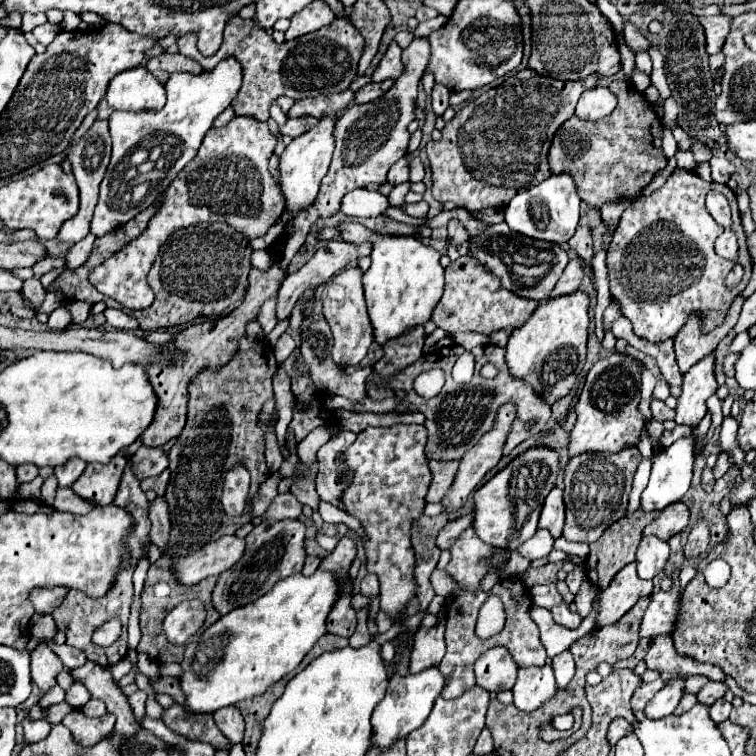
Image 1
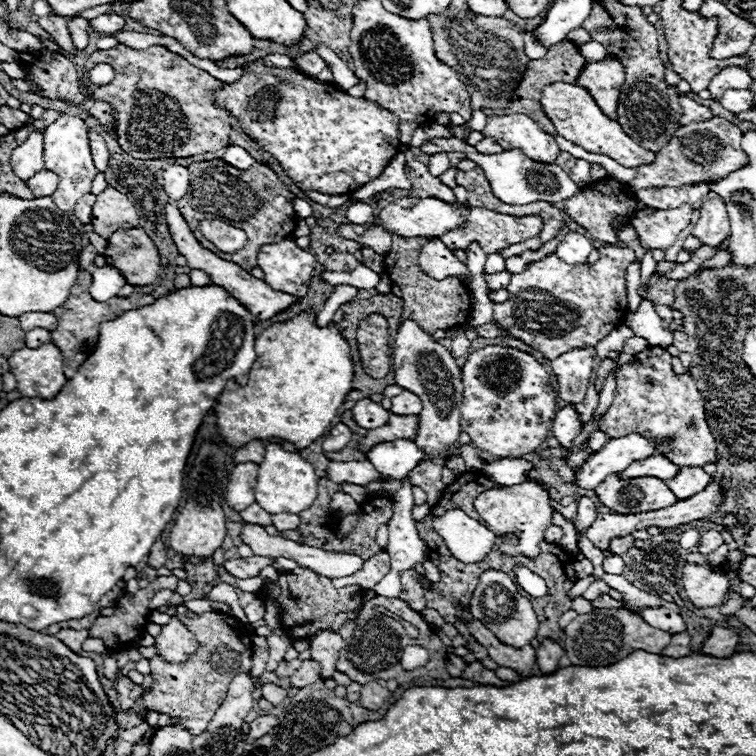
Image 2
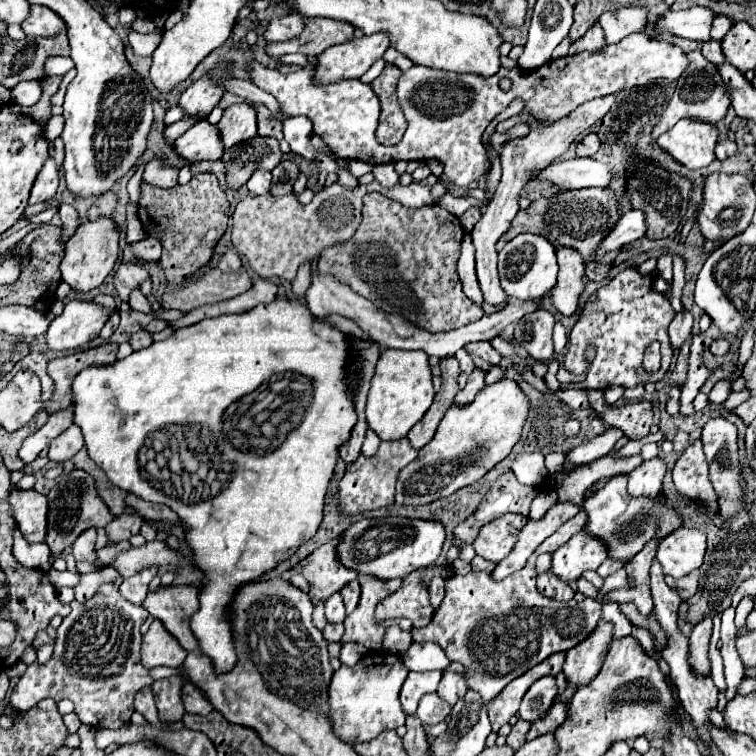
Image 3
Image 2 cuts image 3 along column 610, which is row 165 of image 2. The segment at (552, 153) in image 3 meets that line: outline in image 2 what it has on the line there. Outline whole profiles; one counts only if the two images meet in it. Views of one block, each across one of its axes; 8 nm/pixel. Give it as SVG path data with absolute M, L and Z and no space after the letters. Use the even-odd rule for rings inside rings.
M88 130L88 142L90 142L90 152L92 152L94 166L96 166L98 170L106 170L110 152L108 152L108 148L106 148L106 142L104 142L104 138L102 138L100 134L96 134L96 132Z

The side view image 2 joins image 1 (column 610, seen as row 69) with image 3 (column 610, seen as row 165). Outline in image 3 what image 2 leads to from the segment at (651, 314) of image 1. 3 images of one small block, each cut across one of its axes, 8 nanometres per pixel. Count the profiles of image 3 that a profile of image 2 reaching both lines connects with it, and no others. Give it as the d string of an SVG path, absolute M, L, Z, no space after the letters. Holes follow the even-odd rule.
M628 266L588 298L570 332L568 350L562 356L562 362L554 360L552 364L548 364L548 374L544 382L552 390L566 390L566 388L606 390L610 386L620 386L626 390L662 380L672 360L672 348L668 342L668 324L672 322L674 316L676 312L672 310L670 300L654 290L654 274L640 274L638 266ZM654 340L662 344L662 366L656 374L648 374L642 366L642 360L648 346ZM590 346L596 348L592 360L588 360L586 356ZM560 364L564 364L568 372L580 378L576 382L562 384L556 378Z

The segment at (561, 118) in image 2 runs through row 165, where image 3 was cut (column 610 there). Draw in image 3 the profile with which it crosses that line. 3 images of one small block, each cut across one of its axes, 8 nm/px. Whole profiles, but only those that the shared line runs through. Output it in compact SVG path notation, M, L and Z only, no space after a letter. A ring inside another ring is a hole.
M600 620L590 638L582 640L578 646L566 652L566 662L564 662L566 678L576 686L590 682L590 678L594 678L594 674L600 670L612 638L614 638L612 622Z

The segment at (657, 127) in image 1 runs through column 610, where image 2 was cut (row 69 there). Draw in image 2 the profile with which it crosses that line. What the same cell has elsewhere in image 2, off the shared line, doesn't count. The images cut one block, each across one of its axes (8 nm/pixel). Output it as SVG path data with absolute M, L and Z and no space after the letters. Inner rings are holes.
M118 44L112 50L96 50L84 64L82 72L82 84L88 88L88 96L94 100L104 100L116 110L116 132L114 140L120 144L120 148L138 158L138 160L160 160L160 158L188 158L202 152L216 152L230 144L230 130L232 130L232 118L226 110L214 108L214 96L212 92L220 84L214 76L208 72L192 66L182 56L166 50L164 46L150 46L146 50L134 50L130 46ZM96 64L110 64L114 66L114 80L106 86L94 86L88 78L92 66Z

